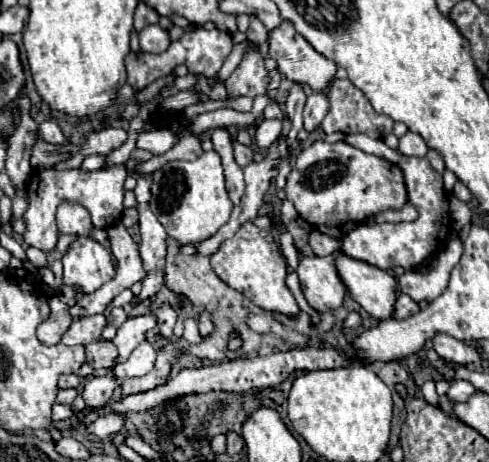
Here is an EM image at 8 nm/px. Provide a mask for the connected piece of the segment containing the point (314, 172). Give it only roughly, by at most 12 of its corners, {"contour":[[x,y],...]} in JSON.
{"contour":[[346,142],[302,150],[300,218],[344,238],[408,202],[402,170]]}

